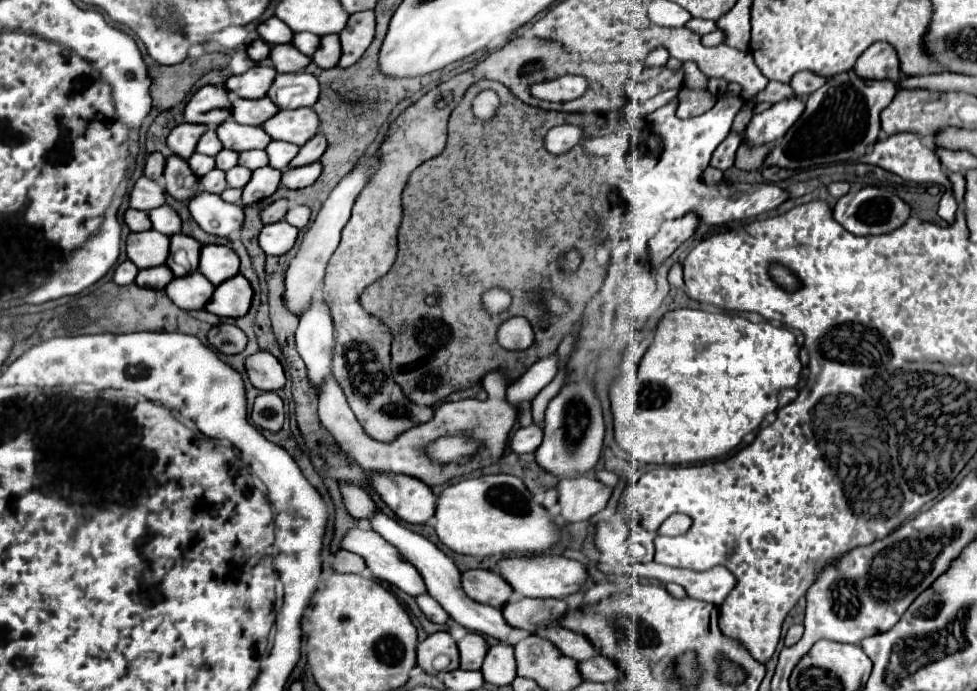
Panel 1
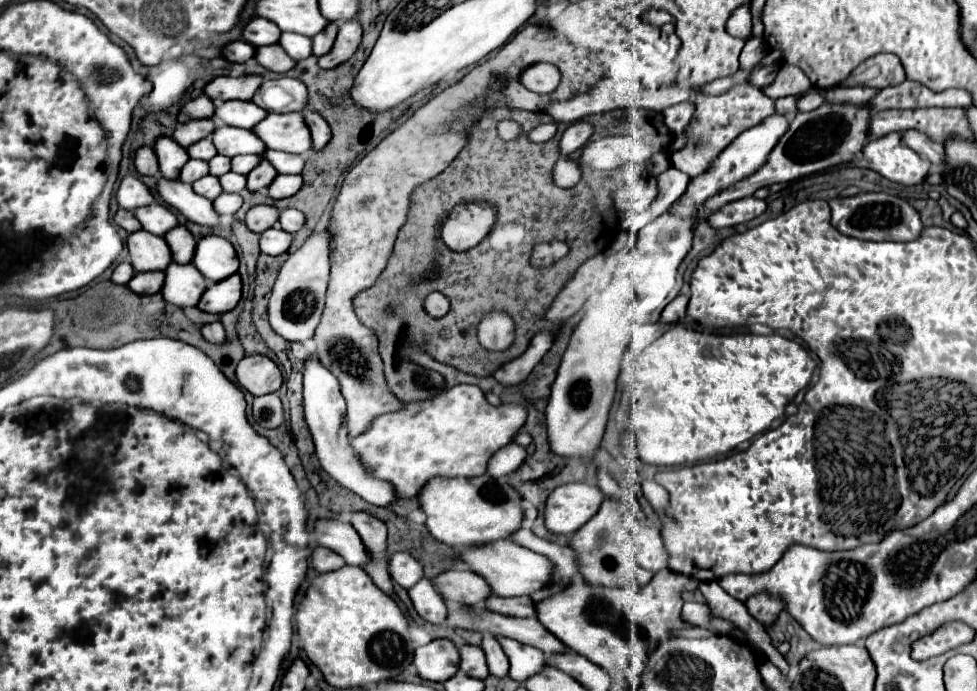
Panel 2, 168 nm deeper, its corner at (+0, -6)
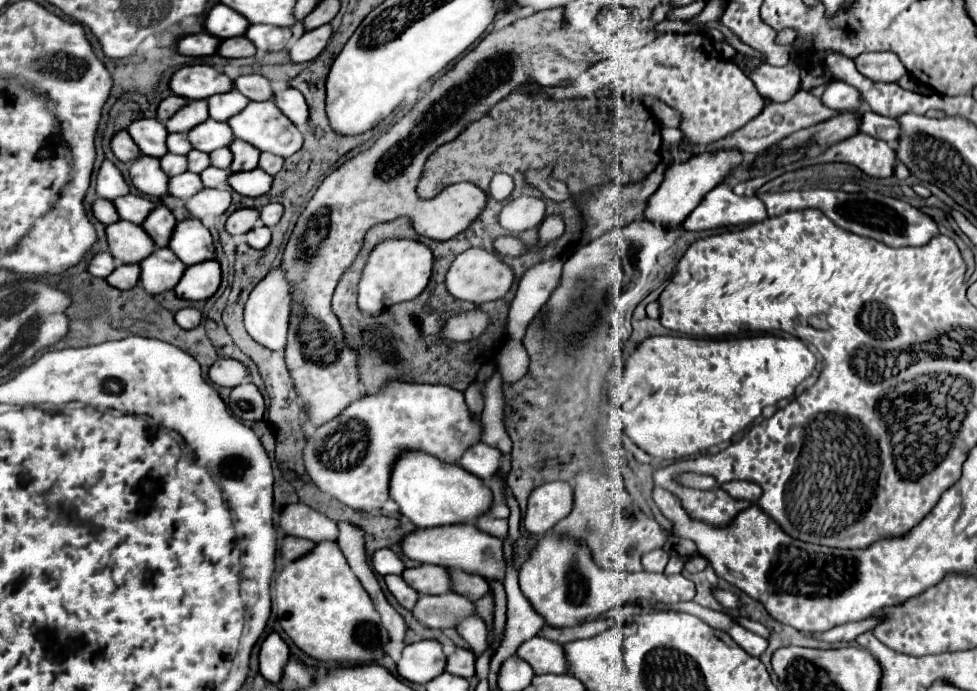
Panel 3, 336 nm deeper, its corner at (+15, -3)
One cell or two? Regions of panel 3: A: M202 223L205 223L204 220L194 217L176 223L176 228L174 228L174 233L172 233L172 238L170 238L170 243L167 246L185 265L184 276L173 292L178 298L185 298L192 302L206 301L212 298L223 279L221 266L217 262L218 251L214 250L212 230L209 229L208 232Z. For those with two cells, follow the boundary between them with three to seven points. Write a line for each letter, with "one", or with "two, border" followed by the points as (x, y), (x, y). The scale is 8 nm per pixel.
A: two, border (216, 260), (208, 259), (185, 267)

